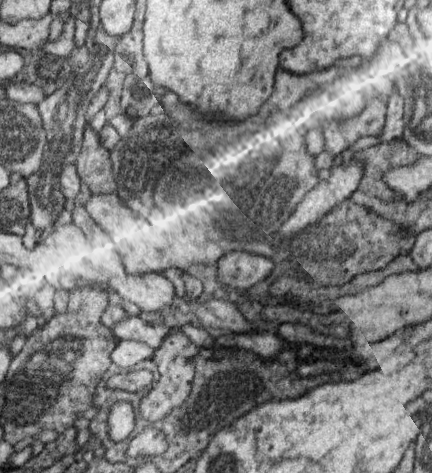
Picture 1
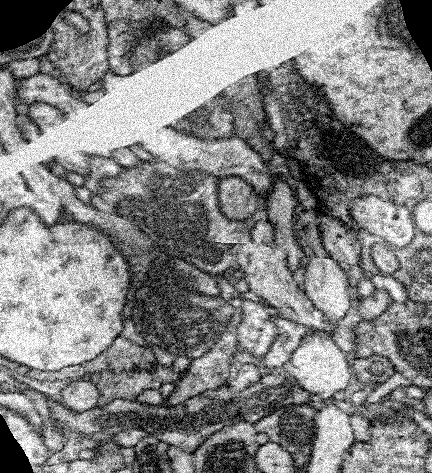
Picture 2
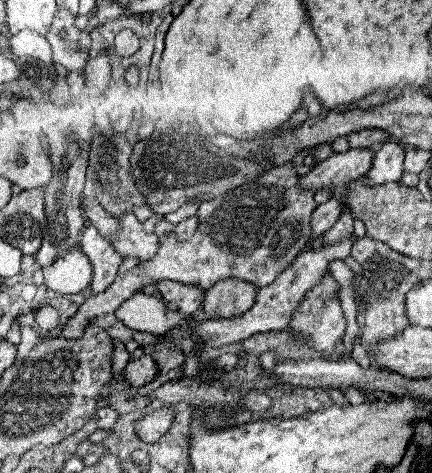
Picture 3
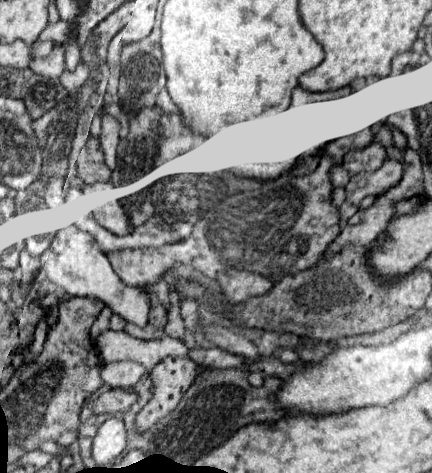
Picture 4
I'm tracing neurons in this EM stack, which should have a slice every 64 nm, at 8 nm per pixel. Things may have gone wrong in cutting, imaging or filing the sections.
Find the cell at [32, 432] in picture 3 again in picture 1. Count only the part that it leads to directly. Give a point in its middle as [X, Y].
[55, 377]

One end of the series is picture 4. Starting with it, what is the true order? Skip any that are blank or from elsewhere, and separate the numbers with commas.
4, 1, 2, 3

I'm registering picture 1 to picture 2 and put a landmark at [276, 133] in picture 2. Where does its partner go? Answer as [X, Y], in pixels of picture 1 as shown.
[279, 336]

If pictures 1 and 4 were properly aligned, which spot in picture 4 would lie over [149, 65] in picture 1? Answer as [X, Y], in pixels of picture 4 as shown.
[168, 71]

